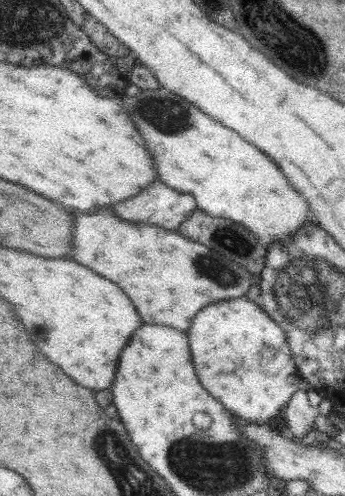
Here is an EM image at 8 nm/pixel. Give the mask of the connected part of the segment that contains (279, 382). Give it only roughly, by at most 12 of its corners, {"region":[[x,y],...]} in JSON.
{"region":[[245,296],[188,336],[204,388],[247,422],[280,416],[299,376],[283,327]]}

